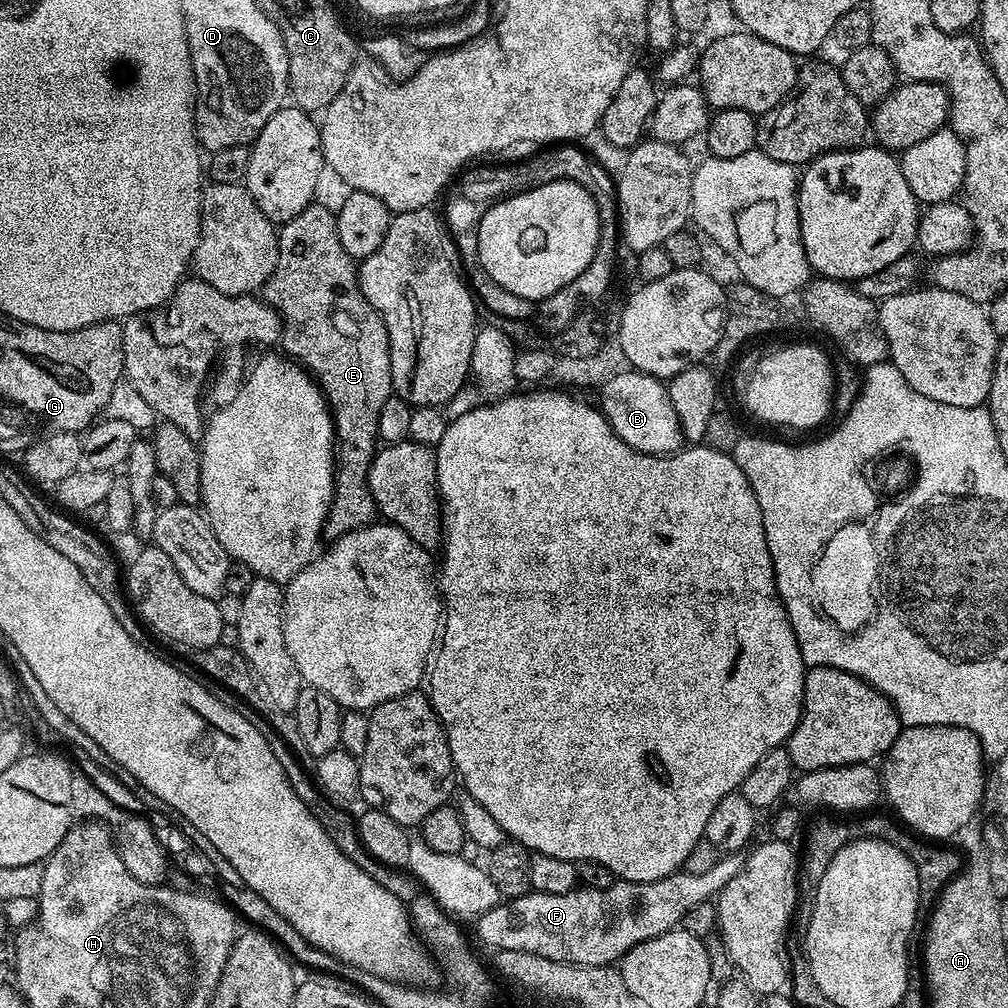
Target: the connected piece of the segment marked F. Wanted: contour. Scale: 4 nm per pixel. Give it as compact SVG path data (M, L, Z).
M729 852L721 855L714 862L713 868L706 874L690 874L683 870L667 873L654 882L639 884L629 880L620 880L611 884L606 890L594 890L583 886L576 887L566 894L546 894L529 890L523 896L505 899L492 908L475 917L476 940L479 943L499 942L503 951L529 951L531 954L550 958L563 964L578 966L612 966L623 958L638 942L646 942L650 938L658 938L671 928L679 928L685 923L684 915L695 910L699 904L708 899L719 897L720 891L744 868L746 859L744 852Z

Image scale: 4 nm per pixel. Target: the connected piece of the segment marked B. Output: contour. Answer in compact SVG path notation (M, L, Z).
M629 370L610 378L602 385L599 392L598 407L600 411L610 422L614 434L618 434L618 438L629 444L634 450L644 452L647 456L671 456L685 447L686 441L680 429L678 414L674 414L674 406L670 402L668 389L661 377L648 376L645 372Z

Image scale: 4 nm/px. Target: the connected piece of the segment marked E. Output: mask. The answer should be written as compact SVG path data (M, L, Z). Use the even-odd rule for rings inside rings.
M313 202L298 214L290 223L283 225L279 229L279 252L277 254L277 266L273 274L262 287L262 296L267 303L271 304L280 314L284 321L284 333L280 335L279 343L284 344L283 351L291 359L301 363L313 376L316 377L316 383L324 391L324 397L328 400L328 406L332 414L332 422L336 425L336 444L338 445L338 467L336 470L336 490L332 497L332 505L328 511L328 520L324 523L323 535L328 538L345 536L347 532L353 532L356 528L367 528L369 524L377 519L376 499L372 496L372 491L368 488L368 471L372 465L372 460L376 457L378 451L378 414L382 414L382 406L386 406L388 399L394 394L392 391L392 371L390 370L390 342L388 341L388 331L384 325L384 319L366 302L366 298L360 289L360 277L358 275L357 261L353 260L346 250L342 250L342 241L338 238L338 226L336 225L336 213L330 207Z

